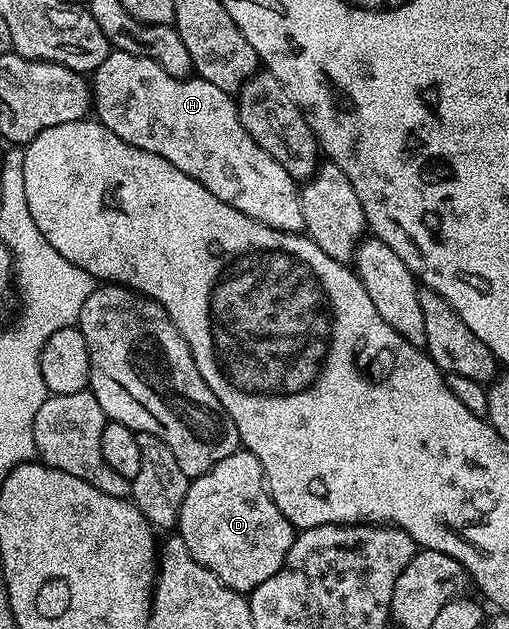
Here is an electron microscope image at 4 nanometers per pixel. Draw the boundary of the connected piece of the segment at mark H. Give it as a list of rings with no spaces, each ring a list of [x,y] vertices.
[[[110,49],[107,60],[91,74],[91,94],[95,99],[95,114],[119,140],[129,142],[135,148],[163,156],[179,172],[187,172],[191,180],[199,180],[211,196],[219,196],[223,204],[231,204],[243,216],[251,216],[259,224],[267,224],[276,230],[295,234],[305,229],[301,192],[298,183],[243,128],[237,115],[237,103],[234,95],[223,88],[215,88],[207,80],[196,76],[176,78],[150,58],[140,58],[131,52]]]

